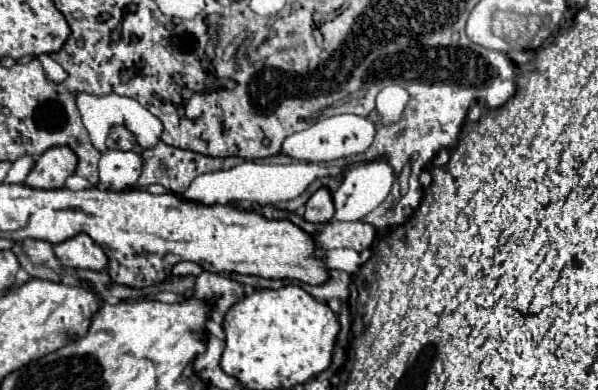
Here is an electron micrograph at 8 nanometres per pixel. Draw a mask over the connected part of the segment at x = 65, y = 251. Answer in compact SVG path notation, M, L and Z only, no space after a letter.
M85 233L67 239L59 245L53 245L53 251L63 267L91 269L91 271L105 271L109 267L109 259L103 247Z

